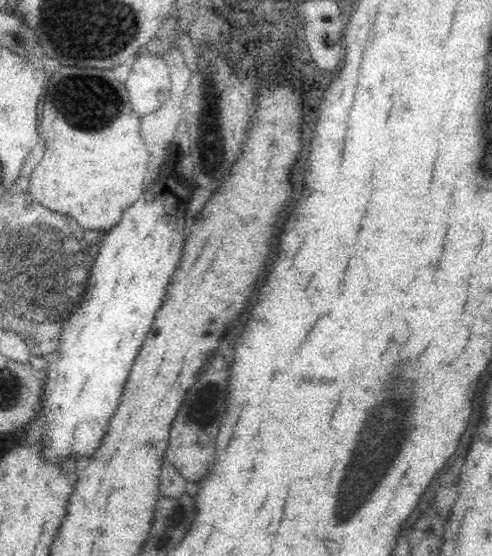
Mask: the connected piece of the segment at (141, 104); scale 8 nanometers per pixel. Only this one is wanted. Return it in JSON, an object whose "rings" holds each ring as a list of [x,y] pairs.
{"rings":[[[148,49],[132,63],[126,88],[132,110],[142,118],[170,100],[171,76],[165,59],[148,54]]]}

